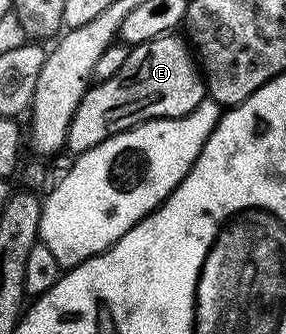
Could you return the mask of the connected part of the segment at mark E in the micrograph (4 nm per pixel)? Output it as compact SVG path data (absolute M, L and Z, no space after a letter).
M175 34L165 35L132 47L126 63L120 66L115 76L96 83L86 90L83 100L79 102L79 108L75 110L75 116L72 117L71 128L68 129L65 141L66 149L72 151L72 155L76 156L97 147L103 140L136 125L138 121L149 121L153 118L181 118L190 114L206 99L204 78L201 77L194 55L188 43L183 38L181 40L177 37L178 35Z

